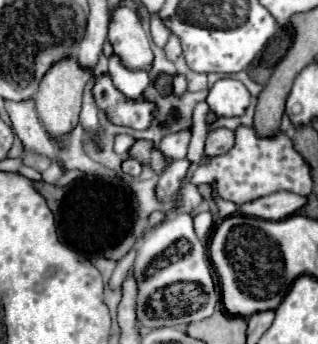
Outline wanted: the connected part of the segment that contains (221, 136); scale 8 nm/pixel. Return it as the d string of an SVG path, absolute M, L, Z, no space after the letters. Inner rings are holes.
M226 128L212 130L212 132L208 132L208 138L206 138L204 156L214 158L220 154L226 154L232 146L234 146L234 132L232 130L226 130Z

